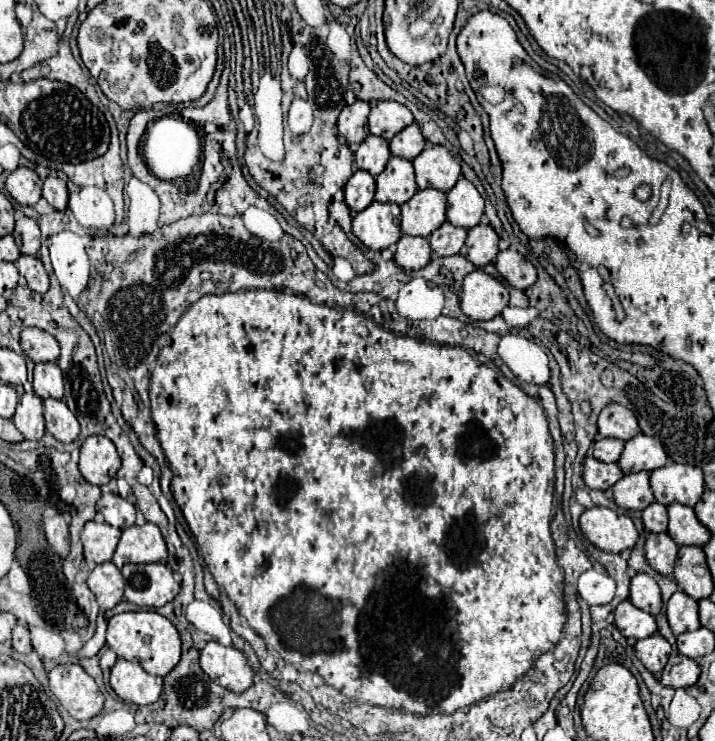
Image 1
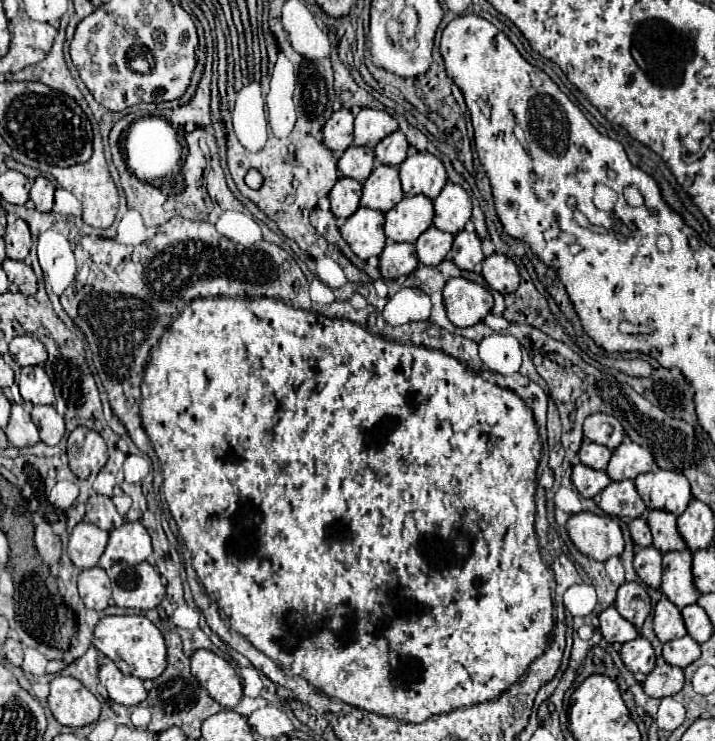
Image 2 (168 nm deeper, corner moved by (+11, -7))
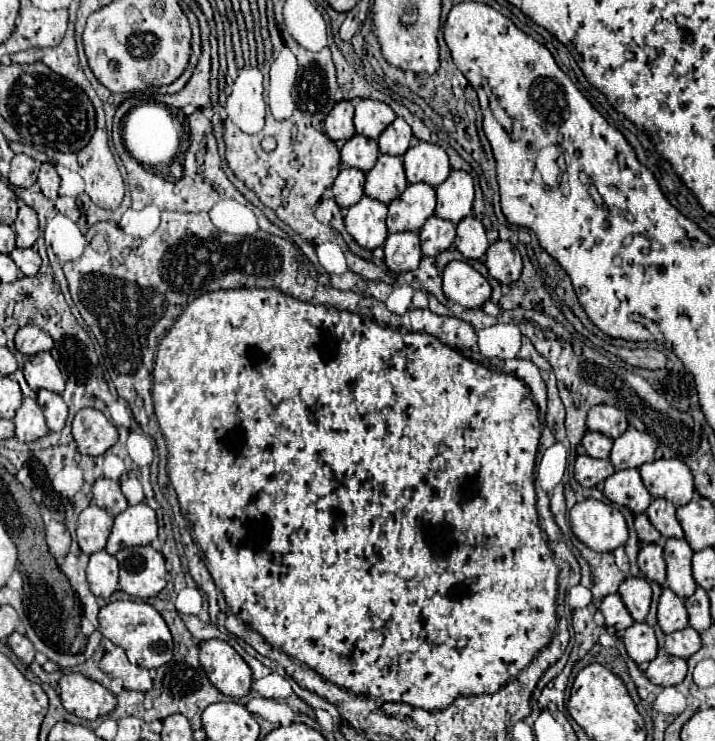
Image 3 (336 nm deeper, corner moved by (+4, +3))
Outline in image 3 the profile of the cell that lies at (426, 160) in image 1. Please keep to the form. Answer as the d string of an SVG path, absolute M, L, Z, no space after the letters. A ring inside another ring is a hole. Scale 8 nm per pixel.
M420 141L404 153L404 171L408 183L428 183L438 187L450 175L448 155L440 145Z

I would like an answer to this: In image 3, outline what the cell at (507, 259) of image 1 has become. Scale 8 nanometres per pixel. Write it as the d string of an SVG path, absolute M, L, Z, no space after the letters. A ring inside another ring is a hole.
M496 241L486 251L488 273L506 285L512 285L522 273L520 251L510 241Z

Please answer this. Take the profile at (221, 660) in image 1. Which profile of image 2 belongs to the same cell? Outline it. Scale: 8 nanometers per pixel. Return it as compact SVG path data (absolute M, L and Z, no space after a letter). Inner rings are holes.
M195 651L191 657L191 673L221 707L233 709L243 697L239 675L223 657L215 655L213 651Z

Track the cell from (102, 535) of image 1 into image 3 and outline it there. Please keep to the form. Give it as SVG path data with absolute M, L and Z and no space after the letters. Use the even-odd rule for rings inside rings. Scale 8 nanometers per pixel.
M94 501L80 513L80 519L78 519L78 529L76 529L76 535L78 535L78 545L80 549L86 553L86 555L92 555L96 551L102 551L106 541L108 541L108 535L110 535L110 529L112 529L112 523L114 523L114 517L98 507Z

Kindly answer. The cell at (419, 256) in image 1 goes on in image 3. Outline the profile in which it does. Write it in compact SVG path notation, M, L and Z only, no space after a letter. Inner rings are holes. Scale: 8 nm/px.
M390 233L384 243L384 263L394 273L416 269L422 259L418 233Z

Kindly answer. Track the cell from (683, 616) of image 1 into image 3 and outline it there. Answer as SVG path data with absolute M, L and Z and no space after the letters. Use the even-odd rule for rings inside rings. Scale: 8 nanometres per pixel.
M668 587L662 591L658 601L658 625L664 633L672 633L688 627L688 613L684 601Z

